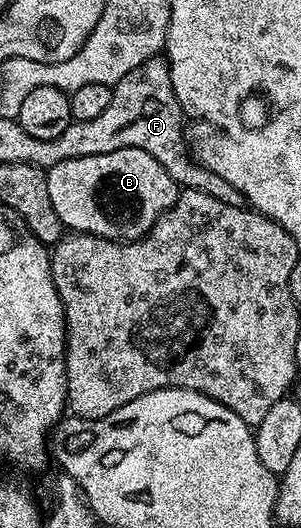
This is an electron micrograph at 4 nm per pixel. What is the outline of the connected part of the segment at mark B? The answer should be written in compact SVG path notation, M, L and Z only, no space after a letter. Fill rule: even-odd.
M117 149L113 153L97 153L93 157L73 157L46 168L49 185L49 201L53 201L53 213L61 217L68 232L80 235L96 235L102 239L134 241L143 238L160 215L175 204L181 190L178 183L165 173L156 159L141 149Z

